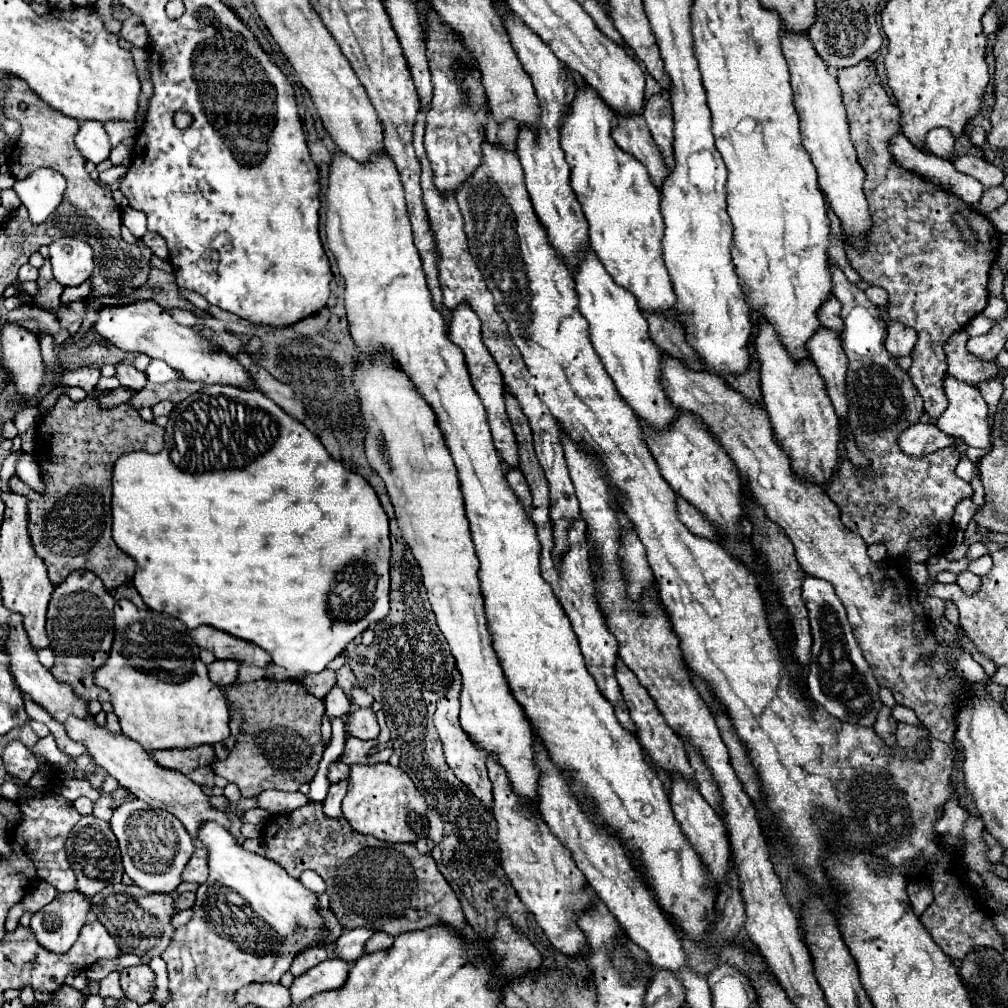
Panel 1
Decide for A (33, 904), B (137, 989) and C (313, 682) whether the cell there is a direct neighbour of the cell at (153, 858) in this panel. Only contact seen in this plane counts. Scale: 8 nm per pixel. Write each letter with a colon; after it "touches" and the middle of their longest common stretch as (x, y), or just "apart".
A: apart
B: apart
C: apart

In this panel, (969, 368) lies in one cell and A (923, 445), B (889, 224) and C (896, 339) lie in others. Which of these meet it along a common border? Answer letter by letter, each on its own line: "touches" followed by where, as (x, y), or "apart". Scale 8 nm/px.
A: apart
B: touches (943, 347)
C: apart

